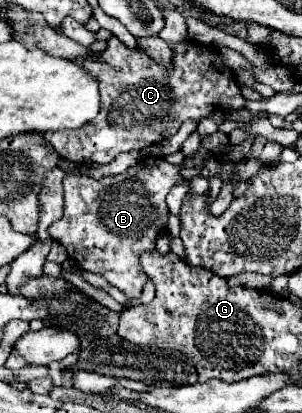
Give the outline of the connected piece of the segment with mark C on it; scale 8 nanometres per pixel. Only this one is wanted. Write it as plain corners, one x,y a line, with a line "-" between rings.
110,37
106,41
104,51
92,53
92,55
88,53
80,61
84,65
84,69
88,69
88,73
92,73
92,77
96,77
100,81
100,93
102,93
100,113
96,115
96,119
88,121
88,125
82,125
80,129
64,129
64,131
54,131
54,133
44,133
44,137
50,139
52,147
64,159
76,161
76,163
104,165
104,163
110,163
122,151
132,151
132,149
140,151
154,143
170,139
172,135
176,135
180,125
188,119
200,121
202,117
218,113
218,111
228,113
228,111
236,111
236,109
244,107
246,99
240,93
240,85
236,83
234,71
224,65
224,57
218,51
214,51
206,45
200,45
192,39
174,43
170,47
174,51
174,67
172,69
160,65
158,61
148,57
142,49
130,49
118,37

